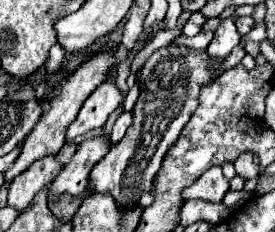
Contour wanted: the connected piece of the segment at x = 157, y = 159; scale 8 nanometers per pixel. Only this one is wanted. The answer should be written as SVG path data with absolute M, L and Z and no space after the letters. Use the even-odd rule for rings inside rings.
M166 45L148 57L138 77L140 97L134 107L134 123L128 127L126 137L112 145L108 155L94 165L90 173L92 193L112 195L118 209L124 211L138 207L144 193L152 193L154 177L162 167L164 153L176 143L176 137L196 111L200 89L216 77L216 73L208 69L208 63L212 61L214 59L210 59L206 51L190 51L174 45Z

